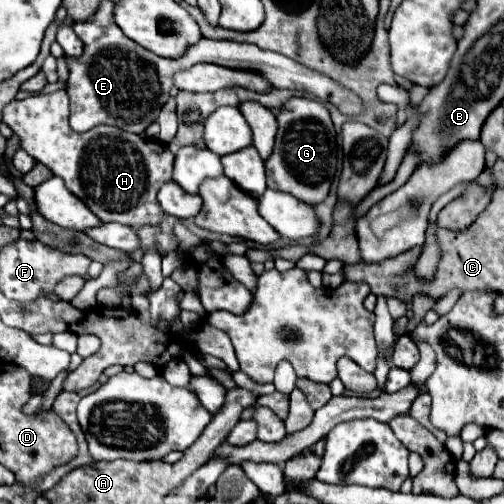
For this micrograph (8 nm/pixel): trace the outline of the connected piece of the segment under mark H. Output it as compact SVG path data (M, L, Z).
M65 90L53 94L31 96L25 100L13 100L3 108L3 122L11 126L11 130L19 136L21 148L31 154L37 162L45 164L55 176L63 178L65 186L101 218L101 222L119 222L131 228L141 226L159 226L163 222L165 212L157 202L157 192L169 180L173 180L173 154L167 144L159 140L145 140L139 134L121 130L117 126L95 126L89 132L77 134L69 128L69 98Z

